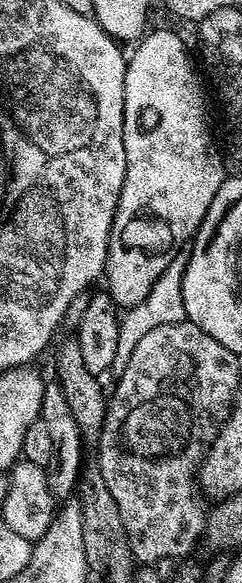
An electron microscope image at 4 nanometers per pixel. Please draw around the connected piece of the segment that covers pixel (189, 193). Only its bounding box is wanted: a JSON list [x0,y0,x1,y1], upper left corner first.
[106,30,226,308]

